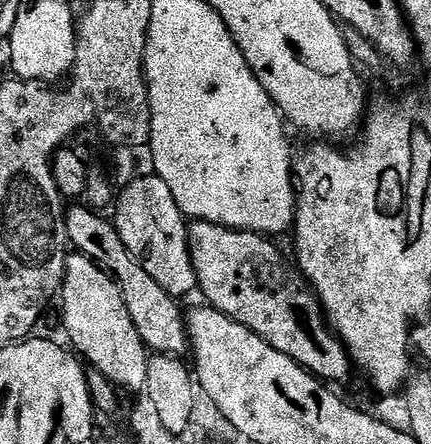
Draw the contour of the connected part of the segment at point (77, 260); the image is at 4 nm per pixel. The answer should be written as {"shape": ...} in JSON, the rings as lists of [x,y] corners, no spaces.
{"shape":[[[73,253],[65,261],[65,280],[61,282],[59,292],[59,303],[61,299],[61,319],[65,322],[65,335],[70,339],[72,350],[90,368],[94,367],[98,371],[101,379],[109,379],[114,387],[129,391],[144,392],[147,381],[148,363],[150,352],[145,346],[145,342],[139,337],[135,329],[135,321],[131,321],[131,313],[127,313],[127,305],[123,301],[123,293],[117,286],[117,280],[104,267],[98,267],[92,259],[86,255]]]}

